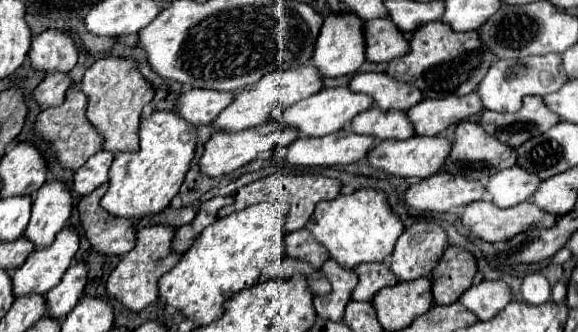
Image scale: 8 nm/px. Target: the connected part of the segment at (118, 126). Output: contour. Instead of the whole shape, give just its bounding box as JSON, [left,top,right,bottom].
[80,58,154,154]

